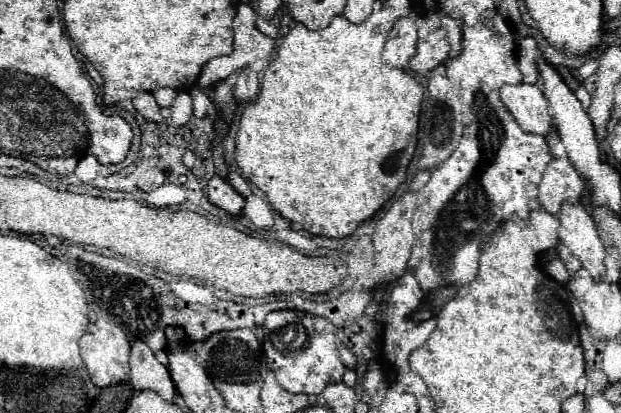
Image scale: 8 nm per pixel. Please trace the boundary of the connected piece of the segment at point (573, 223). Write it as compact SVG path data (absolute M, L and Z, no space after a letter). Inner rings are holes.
M565 202L565 206L561 206L559 210L559 220L559 240L581 260L581 264L589 270L593 278L603 276L605 246L587 210L579 204Z

